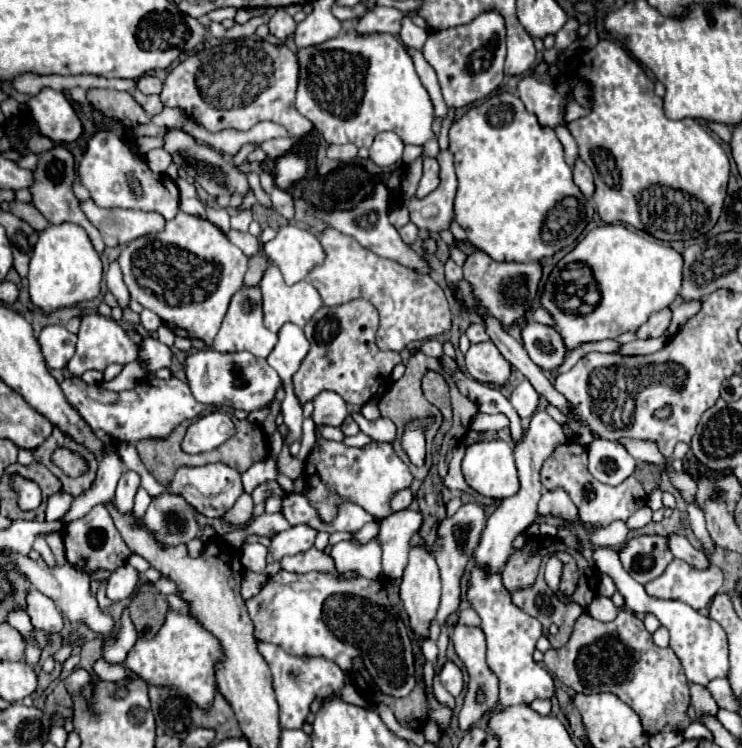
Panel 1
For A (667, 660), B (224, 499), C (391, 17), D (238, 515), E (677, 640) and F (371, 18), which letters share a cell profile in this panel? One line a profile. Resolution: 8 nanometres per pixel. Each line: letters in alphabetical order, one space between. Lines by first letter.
A
B
C F
D
E

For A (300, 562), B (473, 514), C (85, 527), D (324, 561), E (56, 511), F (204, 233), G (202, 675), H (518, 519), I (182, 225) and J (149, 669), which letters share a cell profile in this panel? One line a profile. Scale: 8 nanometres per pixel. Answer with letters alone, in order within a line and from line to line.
A D
B
C
E
F I
G J
H

